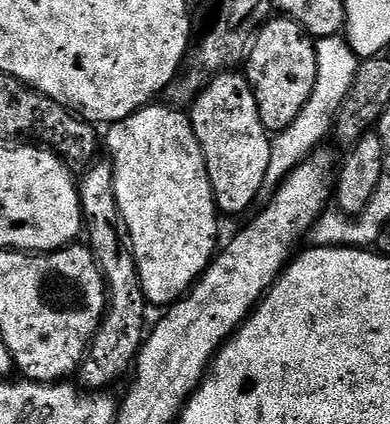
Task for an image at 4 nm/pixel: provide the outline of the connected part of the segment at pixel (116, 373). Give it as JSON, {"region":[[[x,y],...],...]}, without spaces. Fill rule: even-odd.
{"region":[[[98,159],[83,173],[86,174],[77,182],[78,201],[82,204],[84,237],[87,237],[85,240],[90,252],[94,254],[98,270],[106,281],[106,313],[86,347],[86,354],[82,356],[76,381],[83,390],[102,391],[110,387],[106,385],[120,380],[126,372],[127,376],[135,368],[142,343],[148,336],[148,302],[144,295],[144,287],[140,283],[134,251],[130,247],[130,239],[126,236],[126,227],[122,223],[122,213],[116,203],[113,164],[109,160]]]}

